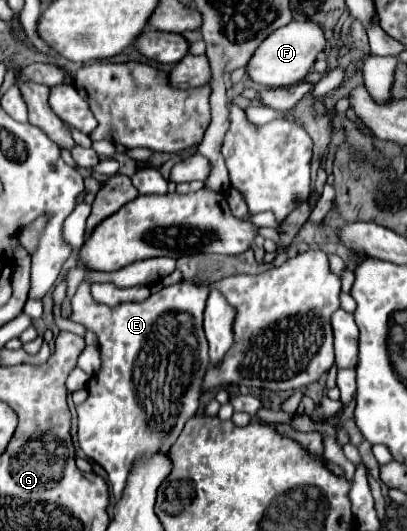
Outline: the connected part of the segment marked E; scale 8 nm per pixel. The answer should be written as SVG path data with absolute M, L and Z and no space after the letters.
M181 281L177 285L163 287L141 303L123 303L117 307L93 303L93 297L89 295L89 283L81 283L77 295L71 299L69 319L97 333L103 361L101 371L89 381L87 401L77 405L79 445L89 459L107 471L115 501L121 499L135 461L139 457L151 457L169 451L179 437L185 421L199 409L199 397L203 395L203 377L211 367L209 345L203 333L203 311L207 297L209 289L205 285Z

